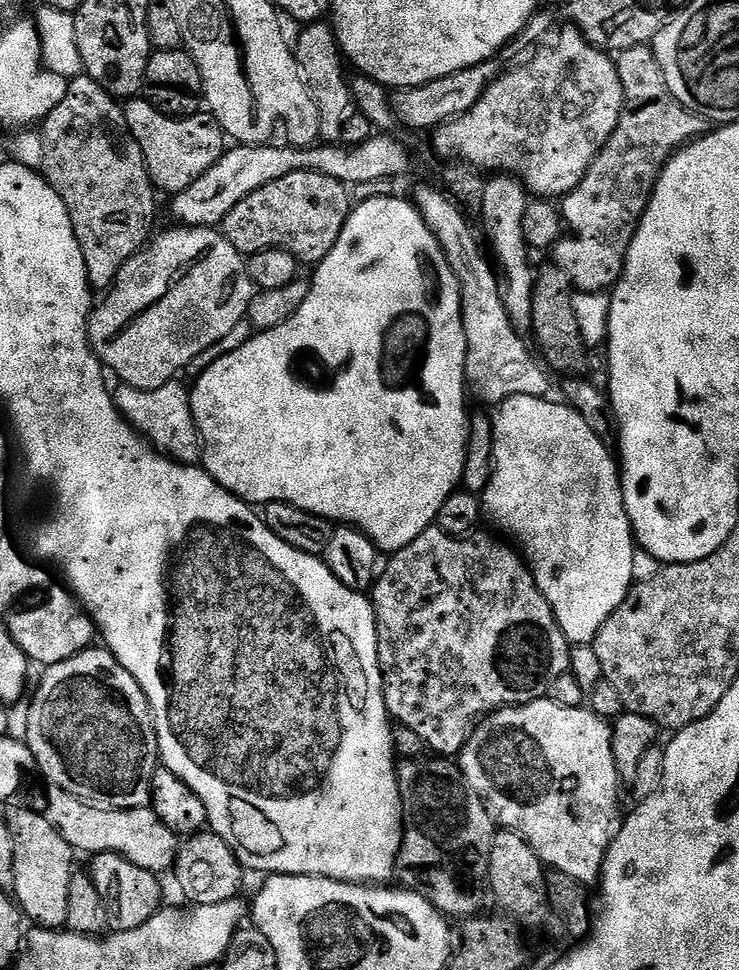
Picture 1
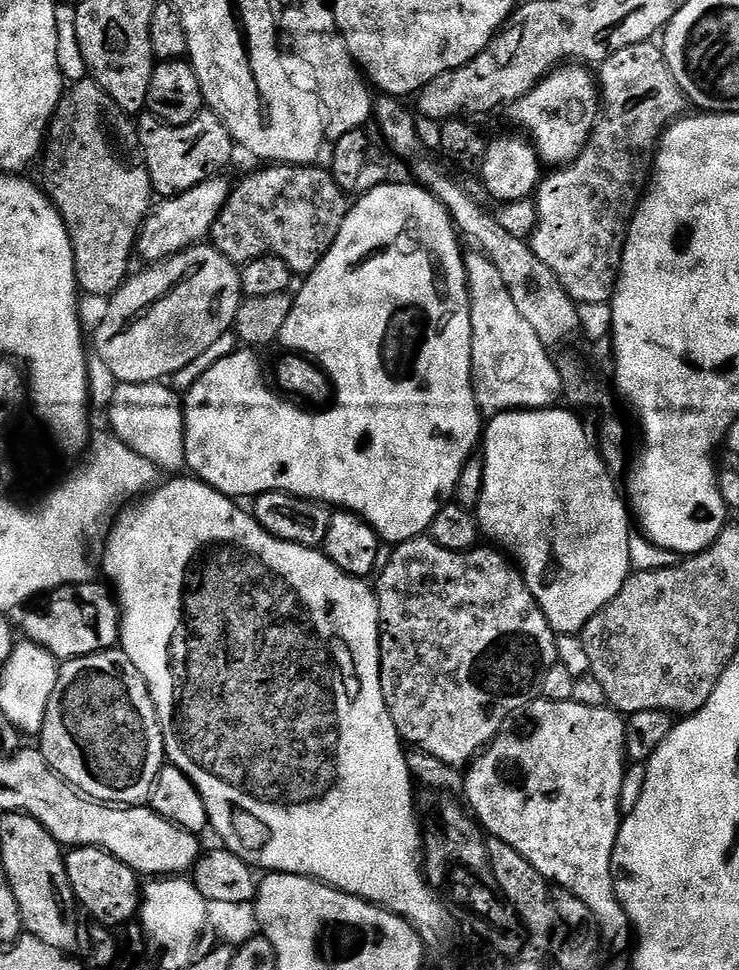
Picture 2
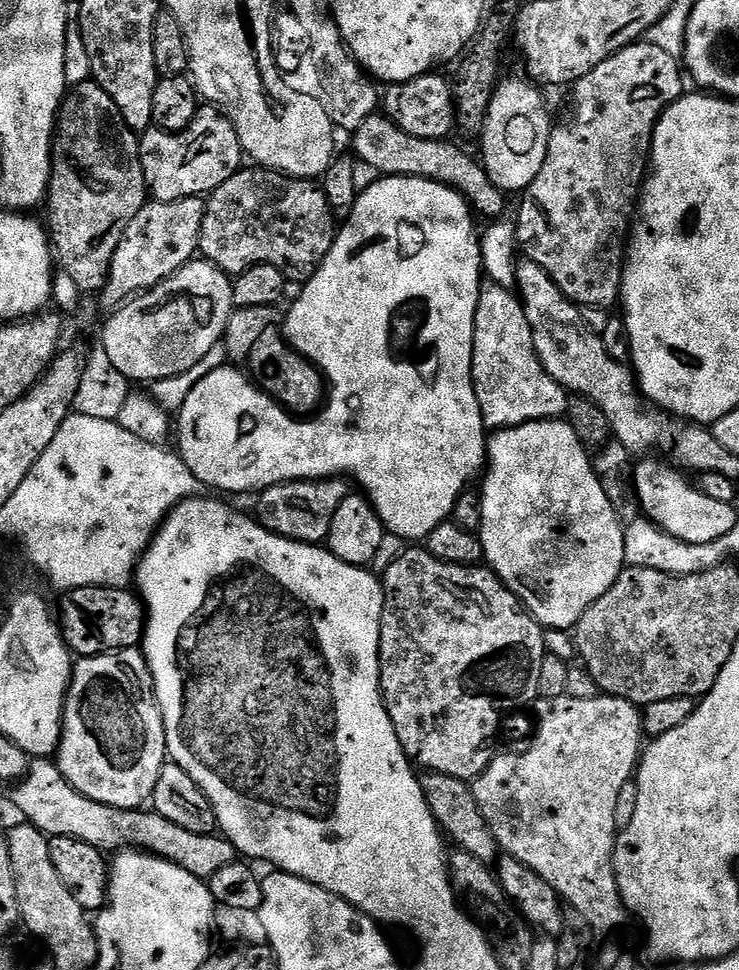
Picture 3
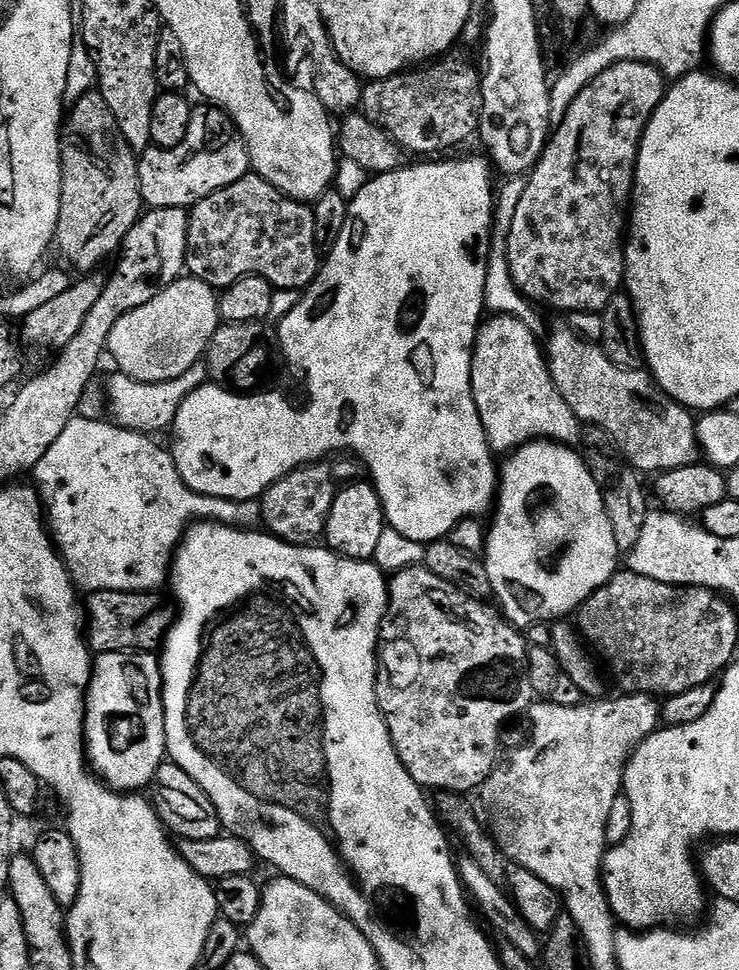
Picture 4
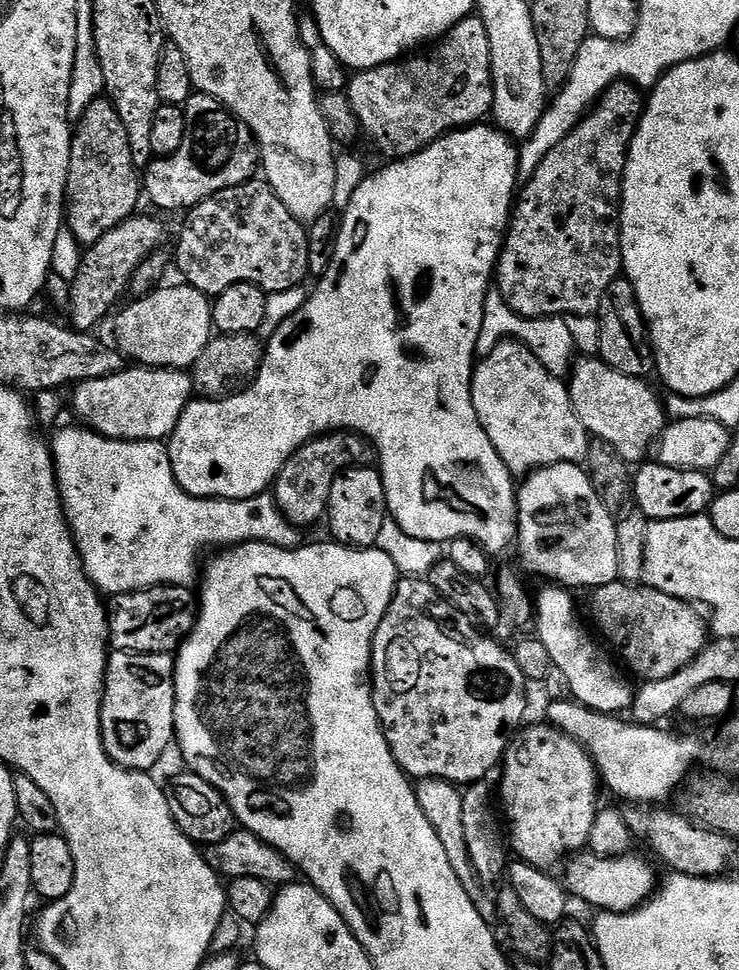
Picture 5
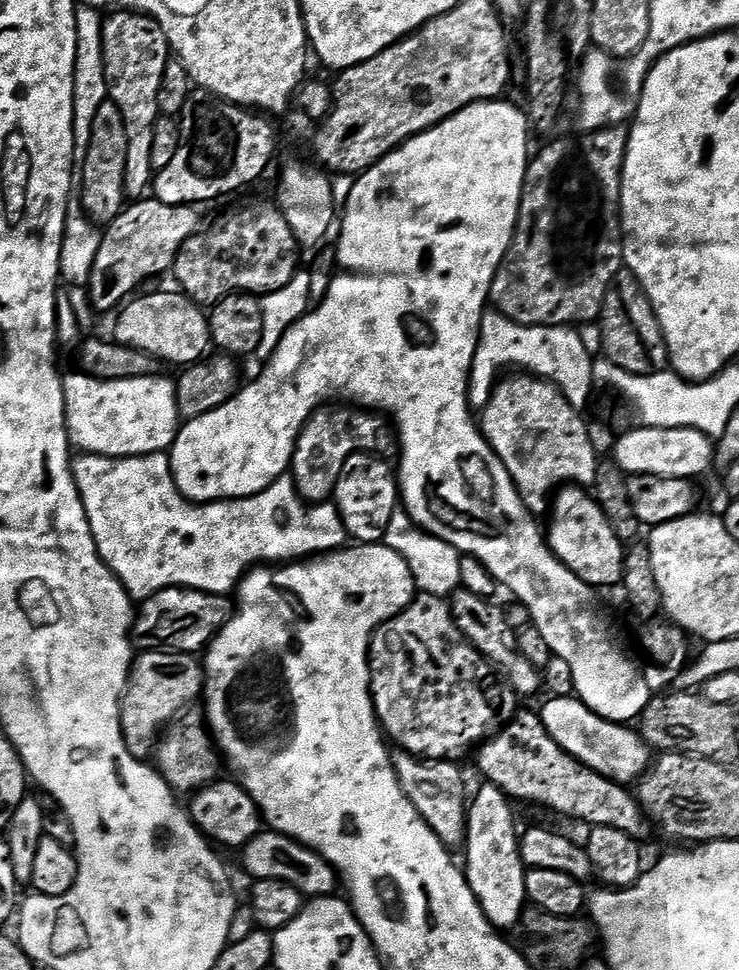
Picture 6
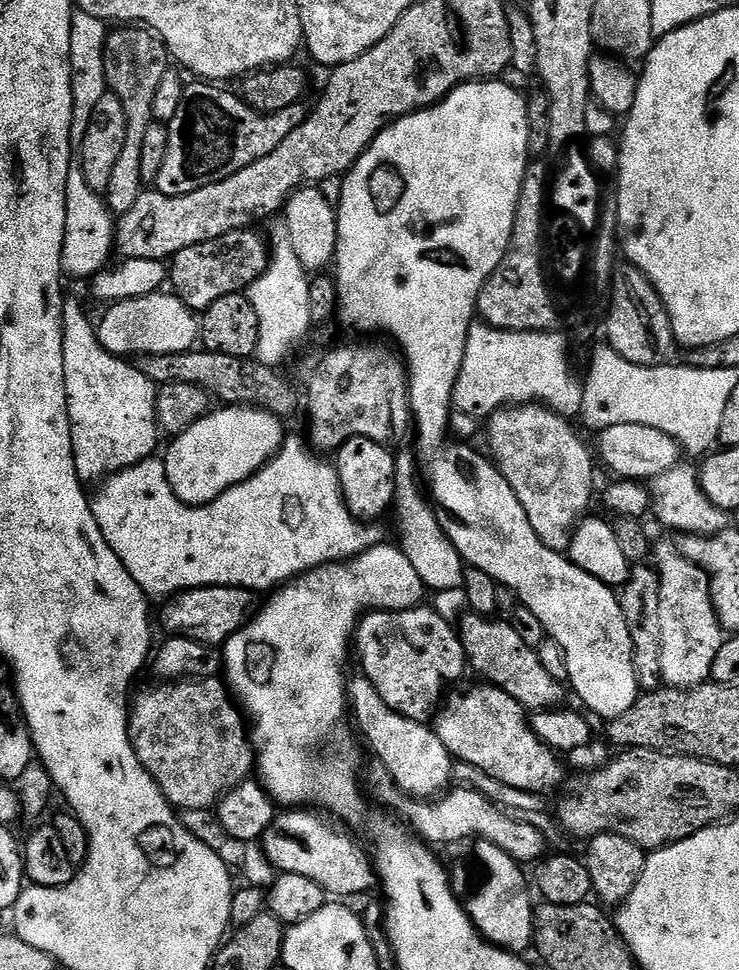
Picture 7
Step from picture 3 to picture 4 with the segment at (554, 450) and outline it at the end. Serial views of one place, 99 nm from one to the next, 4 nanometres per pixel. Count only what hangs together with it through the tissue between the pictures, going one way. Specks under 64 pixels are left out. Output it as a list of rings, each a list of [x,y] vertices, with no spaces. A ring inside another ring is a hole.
[[[532,440],[505,460],[498,472],[498,499],[491,513],[492,524],[490,520],[486,528],[482,559],[499,611],[514,627],[526,630],[532,624],[556,622],[568,618],[571,612],[573,615],[616,575],[622,553],[614,542],[602,484],[591,476],[575,447],[554,440]]]

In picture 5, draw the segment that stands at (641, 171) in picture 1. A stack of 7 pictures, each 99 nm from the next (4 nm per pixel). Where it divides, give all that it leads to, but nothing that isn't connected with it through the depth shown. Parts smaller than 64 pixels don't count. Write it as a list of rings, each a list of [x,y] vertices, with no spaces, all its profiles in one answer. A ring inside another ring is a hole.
[[[617,80],[604,91],[603,96],[596,101],[594,107],[585,115],[584,119],[576,124],[576,128],[542,158],[542,162],[534,170],[530,179],[523,181],[518,195],[514,200],[514,207],[510,217],[506,243],[500,249],[500,259],[496,262],[494,273],[494,288],[502,294],[506,306],[514,310],[519,316],[562,316],[567,318],[570,314],[586,314],[589,318],[599,313],[601,304],[605,303],[608,291],[616,279],[621,279],[624,259],[620,253],[620,199],[622,198],[622,186],[624,185],[624,167],[628,161],[628,148],[640,125],[640,116],[644,112],[646,96],[635,84],[626,80]]]

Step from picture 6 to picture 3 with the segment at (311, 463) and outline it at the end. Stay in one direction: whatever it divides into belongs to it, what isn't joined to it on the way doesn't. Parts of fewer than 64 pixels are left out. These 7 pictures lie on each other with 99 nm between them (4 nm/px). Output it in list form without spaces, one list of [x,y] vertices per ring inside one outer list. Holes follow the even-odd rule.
[[[325,478],[322,480],[291,480],[285,484],[276,484],[259,493],[255,519],[268,532],[293,540],[299,544],[323,545],[330,534],[330,522],[342,498],[350,495],[349,481],[344,478]]]

